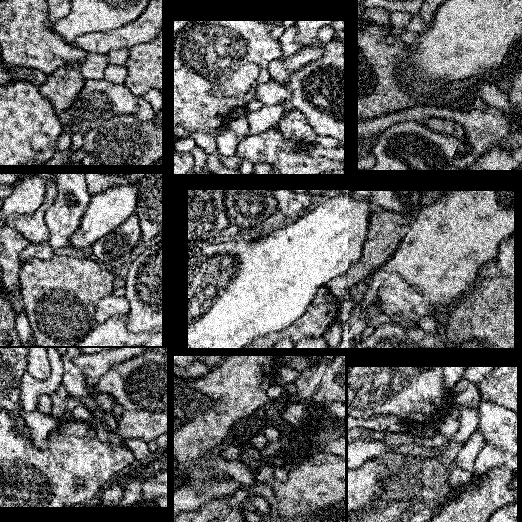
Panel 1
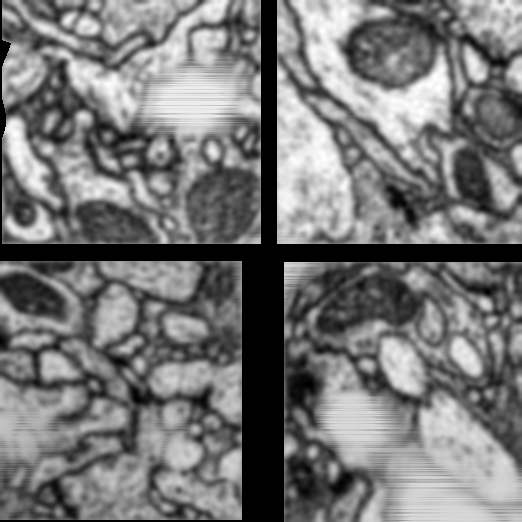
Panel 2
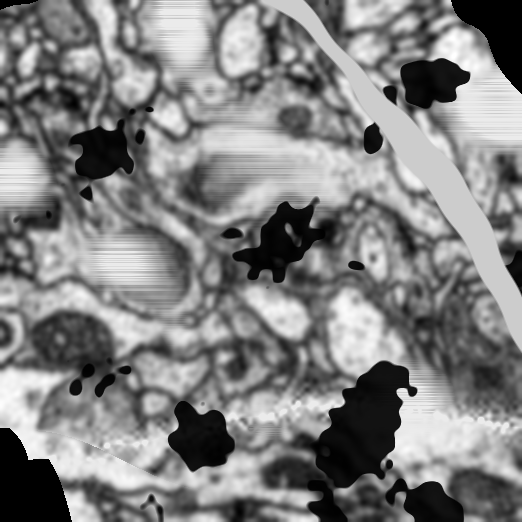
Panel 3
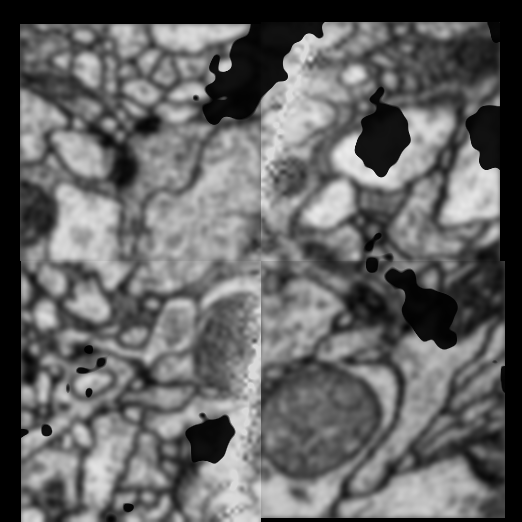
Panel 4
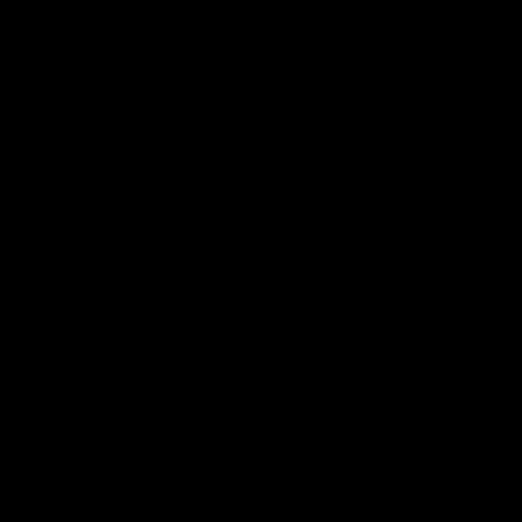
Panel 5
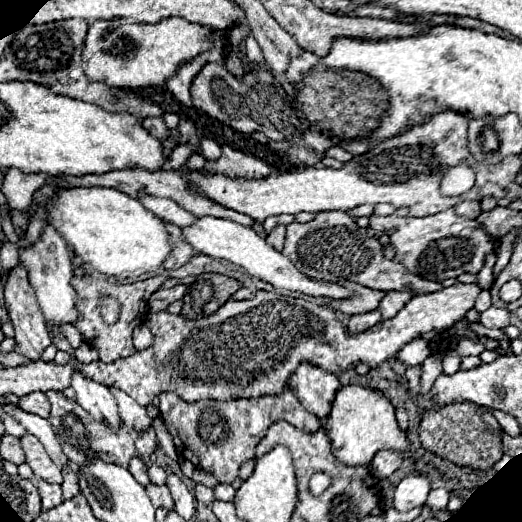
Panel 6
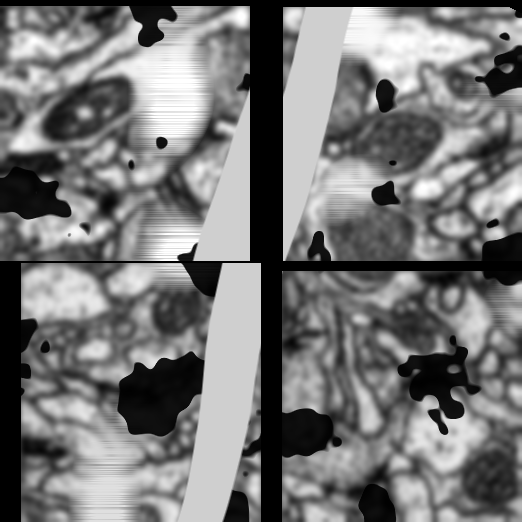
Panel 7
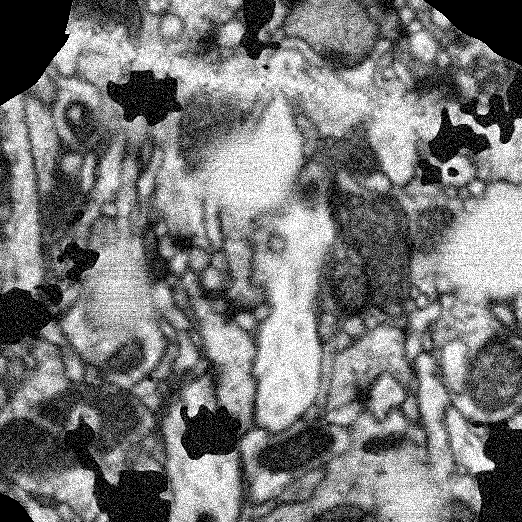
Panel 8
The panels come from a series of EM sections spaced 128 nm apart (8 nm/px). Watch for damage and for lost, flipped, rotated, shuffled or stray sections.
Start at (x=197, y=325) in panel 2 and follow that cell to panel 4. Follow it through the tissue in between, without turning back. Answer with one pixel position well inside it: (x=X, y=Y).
(x=87, y=69)

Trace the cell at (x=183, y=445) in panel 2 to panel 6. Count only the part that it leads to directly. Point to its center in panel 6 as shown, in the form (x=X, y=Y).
(x=98, y=401)

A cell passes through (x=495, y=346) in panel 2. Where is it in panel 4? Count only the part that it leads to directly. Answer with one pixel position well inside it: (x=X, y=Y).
(x=389, y=80)

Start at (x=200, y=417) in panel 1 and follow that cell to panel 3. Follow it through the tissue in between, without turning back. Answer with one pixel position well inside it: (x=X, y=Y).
(x=68, y=249)

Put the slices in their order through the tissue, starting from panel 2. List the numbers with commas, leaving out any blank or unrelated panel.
2, 7, 4, 3, 6, 8, 1

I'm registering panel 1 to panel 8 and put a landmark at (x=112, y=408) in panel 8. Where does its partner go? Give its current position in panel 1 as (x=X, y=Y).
(x=468, y=332)

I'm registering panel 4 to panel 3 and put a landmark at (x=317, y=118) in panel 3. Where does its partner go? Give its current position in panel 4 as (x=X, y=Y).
(x=187, y=141)

